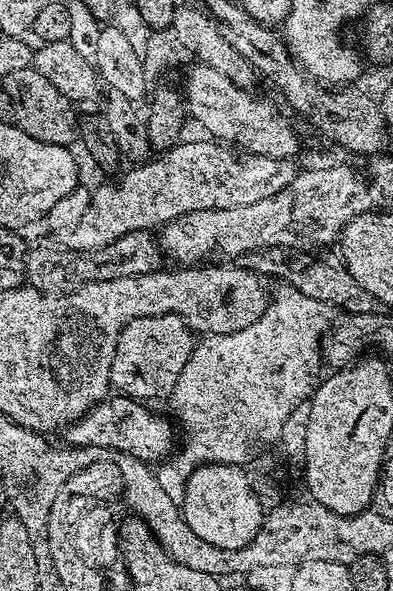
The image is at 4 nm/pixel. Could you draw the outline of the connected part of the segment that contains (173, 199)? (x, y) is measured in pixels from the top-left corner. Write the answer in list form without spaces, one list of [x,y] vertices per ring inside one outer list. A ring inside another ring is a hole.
[[[186,139],[156,158],[130,167],[122,180],[92,189],[89,208],[83,218],[79,218],[79,226],[70,228],[60,237],[60,247],[86,252],[107,246],[115,242],[115,238],[123,238],[123,234],[160,229],[191,210],[251,206],[251,202],[263,202],[263,198],[279,194],[279,190],[297,177],[299,168],[293,165],[292,159],[238,154],[224,143],[204,139]]]

